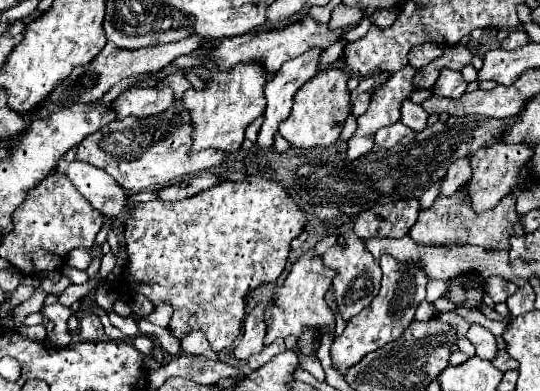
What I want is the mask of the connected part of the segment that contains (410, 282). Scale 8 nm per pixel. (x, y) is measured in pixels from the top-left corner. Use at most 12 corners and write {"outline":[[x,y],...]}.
{"outline":[[381,256],[379,294],[331,346],[343,374],[397,340],[425,300],[419,266]]}

